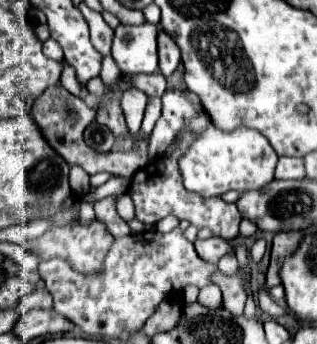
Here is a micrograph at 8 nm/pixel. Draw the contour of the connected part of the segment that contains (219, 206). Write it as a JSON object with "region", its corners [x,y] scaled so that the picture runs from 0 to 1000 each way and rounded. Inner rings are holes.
{"region":[[[580,381],[562,392],[562,422],[549,427],[543,451],[530,456],[492,456],[467,474],[467,497],[442,491],[423,509],[423,561],[416,561],[416,532],[410,532],[410,573],[423,578],[429,596],[429,637],[442,637],[461,654],[492,654],[505,637],[517,637],[524,625],[549,625],[562,637],[587,637],[599,642],[612,660],[637,666],[656,660],[669,672],[669,683],[700,689],[713,701],[738,701],[751,689],[751,654],[757,654],[757,613],[744,596],[700,584],[700,573],[631,573],[625,561],[593,555],[574,538],[574,515],[568,515],[568,491],[562,491],[562,462],[568,445],[580,445],[580,433],[618,404],[618,387],[606,381]]]}

